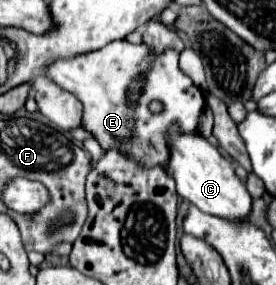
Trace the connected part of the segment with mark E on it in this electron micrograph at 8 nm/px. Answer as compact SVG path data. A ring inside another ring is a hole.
M122 39L106 45L100 51L78 55L74 59L56 61L44 73L62 89L76 93L76 97L84 105L80 127L100 143L102 151L120 149L120 145L124 145L124 153L128 155L128 159L136 161L138 165L146 169L168 169L170 125L178 123L178 131L184 135L196 133L198 117L206 105L200 87L192 87L192 79L178 67L178 57L180 53L174 49L164 49L162 53L156 53L146 43L132 45L126 39ZM136 77L142 77L144 87L138 97L138 103L132 107L132 103L128 103L128 83L132 83L132 79ZM152 99L164 103L164 111L160 115L152 115L148 111Z

